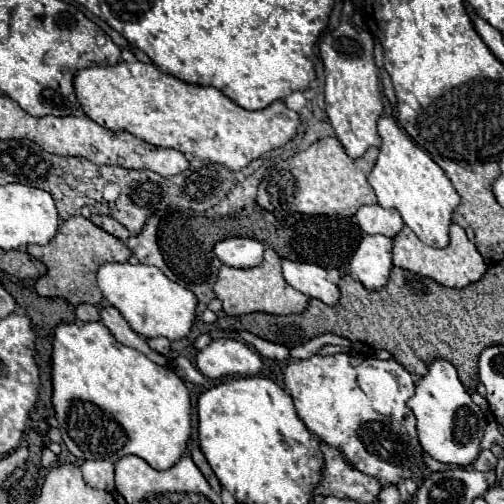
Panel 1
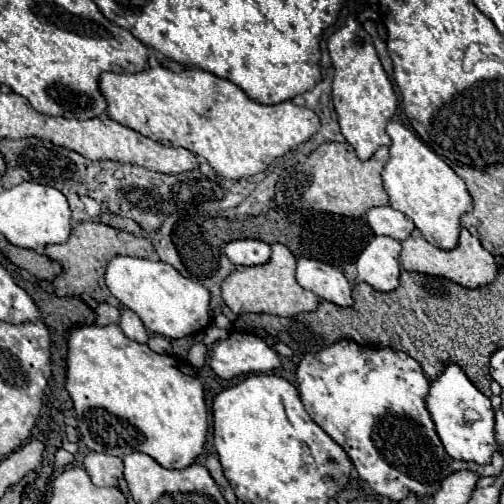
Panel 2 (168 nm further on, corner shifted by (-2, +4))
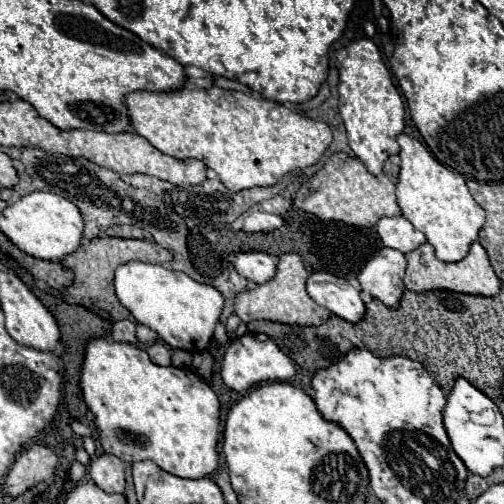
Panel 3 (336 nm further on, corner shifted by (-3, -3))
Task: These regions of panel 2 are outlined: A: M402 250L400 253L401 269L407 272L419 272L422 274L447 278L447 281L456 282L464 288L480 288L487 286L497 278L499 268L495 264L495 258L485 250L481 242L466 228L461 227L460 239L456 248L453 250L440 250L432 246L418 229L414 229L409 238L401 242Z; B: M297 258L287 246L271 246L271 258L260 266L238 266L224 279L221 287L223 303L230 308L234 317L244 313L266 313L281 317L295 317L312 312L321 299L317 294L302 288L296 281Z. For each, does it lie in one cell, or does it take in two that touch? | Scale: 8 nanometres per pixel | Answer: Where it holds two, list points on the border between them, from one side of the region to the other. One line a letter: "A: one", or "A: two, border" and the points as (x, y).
A: one
B: one

